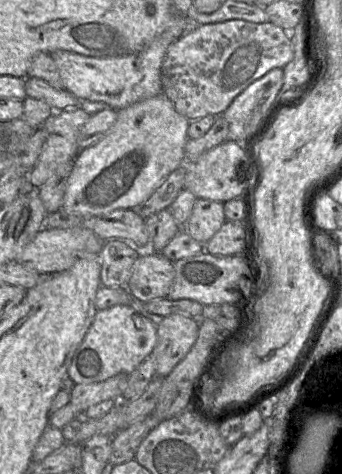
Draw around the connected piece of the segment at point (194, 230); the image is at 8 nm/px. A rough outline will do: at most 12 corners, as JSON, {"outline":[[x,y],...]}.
{"outline":[[196,198],[182,230],[205,244],[225,221],[224,203]]}

